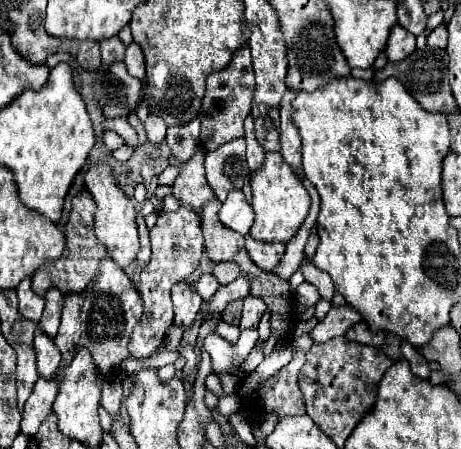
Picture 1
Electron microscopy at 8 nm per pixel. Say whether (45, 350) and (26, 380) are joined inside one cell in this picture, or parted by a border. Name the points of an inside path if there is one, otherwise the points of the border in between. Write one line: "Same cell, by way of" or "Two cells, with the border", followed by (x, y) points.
Two cells, with the border (33, 347), (36, 351), (37, 371), (40, 378)

